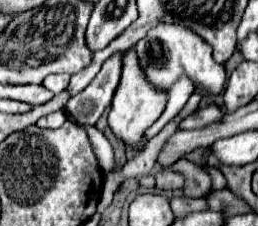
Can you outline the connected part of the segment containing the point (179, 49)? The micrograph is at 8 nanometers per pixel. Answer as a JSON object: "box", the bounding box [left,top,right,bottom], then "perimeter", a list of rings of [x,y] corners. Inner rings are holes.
{"box":[135,23,225,93],"perimeter":[[[159,23],[135,47],[141,59],[141,67],[149,75],[149,81],[157,83],[157,87],[169,89],[179,79],[179,75],[191,77],[199,89],[209,93],[219,93],[225,85],[225,67],[211,57],[211,45],[183,25]]]}

